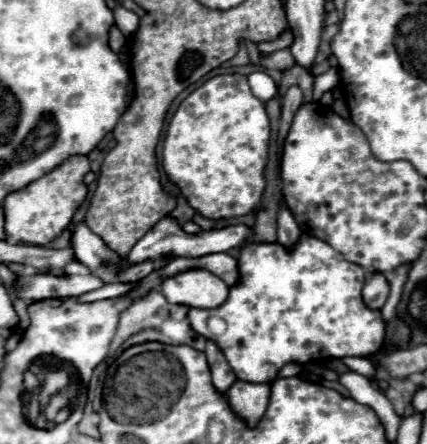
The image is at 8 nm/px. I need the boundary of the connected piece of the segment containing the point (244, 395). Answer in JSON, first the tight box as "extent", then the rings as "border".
{"extent":[227,379,271,425],"border":[[[237,379],[229,389],[227,397],[231,403],[231,409],[249,421],[249,425],[257,425],[263,417],[267,403],[269,403],[271,385],[269,383],[247,383]]]}

